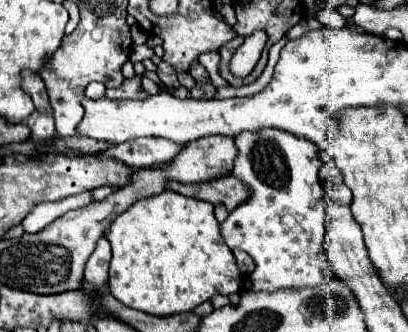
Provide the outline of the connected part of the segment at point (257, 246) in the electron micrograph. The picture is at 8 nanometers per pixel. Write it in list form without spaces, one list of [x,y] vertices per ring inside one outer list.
[[[263,127],[255,133],[243,131],[233,137],[237,147],[237,157],[233,165],[233,175],[237,175],[251,189],[247,203],[239,205],[221,223],[221,235],[231,249],[247,251],[255,261],[255,271],[249,275],[249,291],[275,291],[303,285],[319,285],[323,281],[323,271],[329,269],[327,255],[323,253],[323,193],[325,187],[319,179],[319,147],[303,137],[287,133],[283,129]]]

